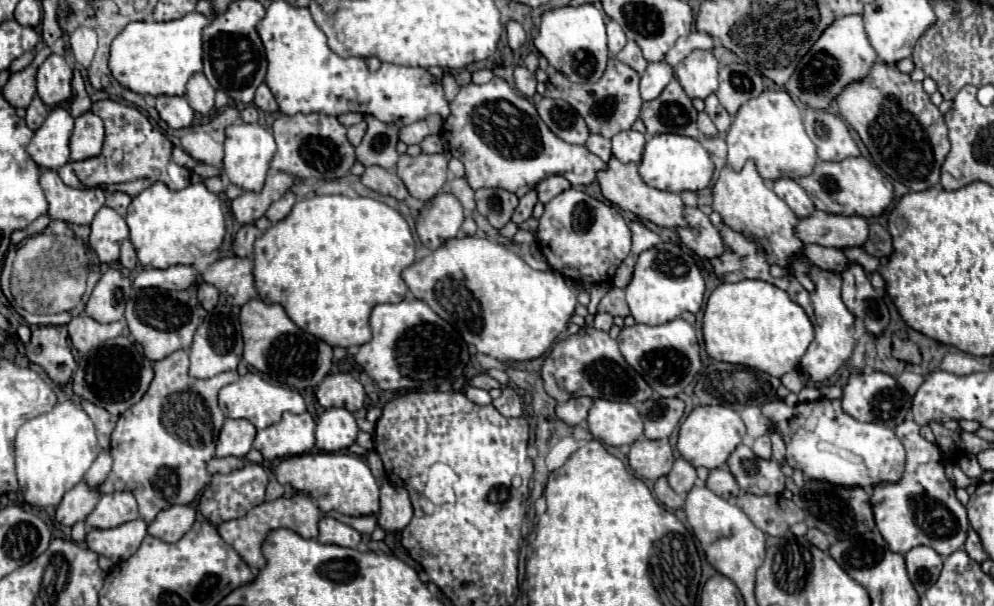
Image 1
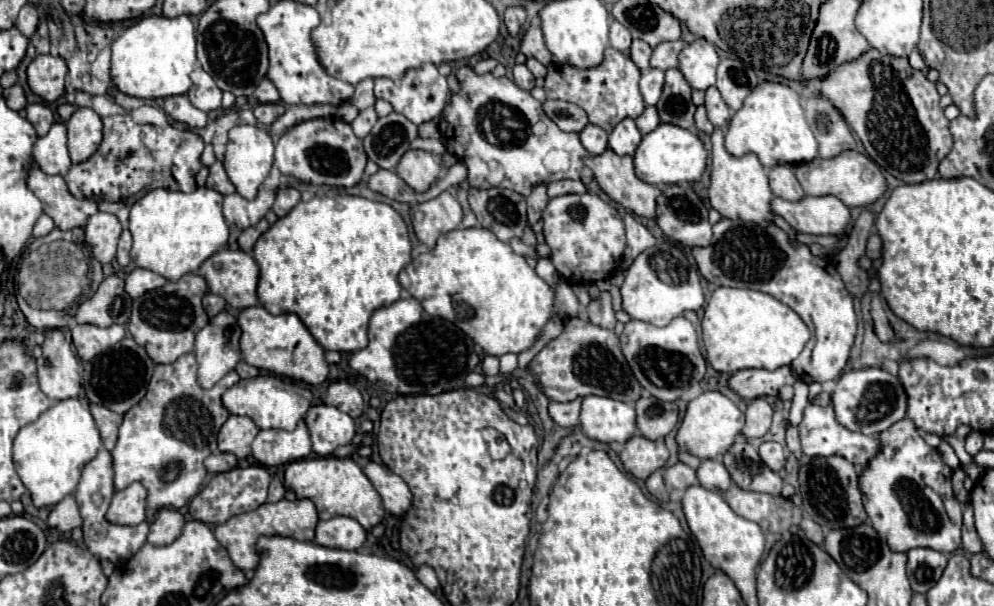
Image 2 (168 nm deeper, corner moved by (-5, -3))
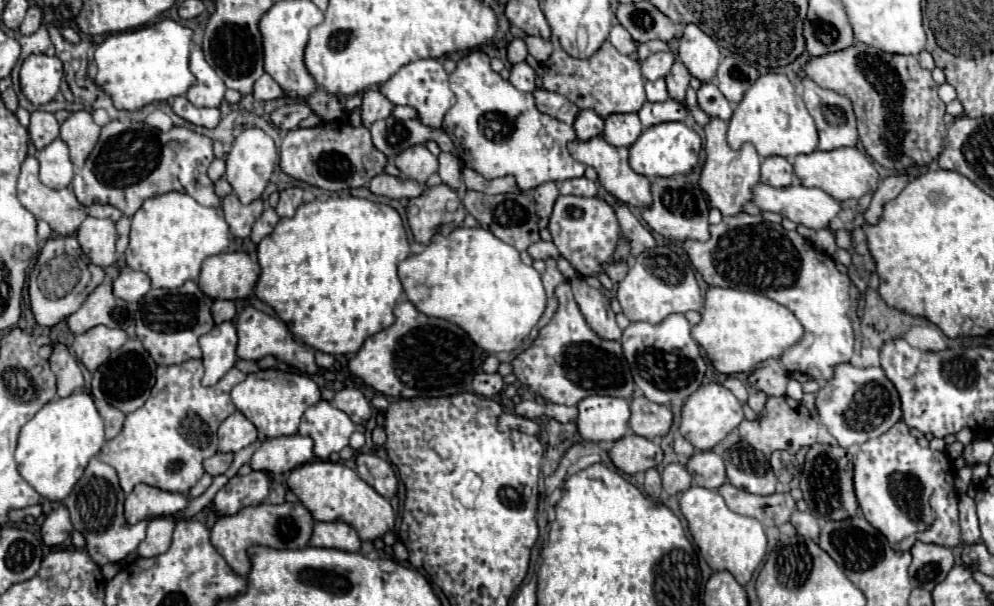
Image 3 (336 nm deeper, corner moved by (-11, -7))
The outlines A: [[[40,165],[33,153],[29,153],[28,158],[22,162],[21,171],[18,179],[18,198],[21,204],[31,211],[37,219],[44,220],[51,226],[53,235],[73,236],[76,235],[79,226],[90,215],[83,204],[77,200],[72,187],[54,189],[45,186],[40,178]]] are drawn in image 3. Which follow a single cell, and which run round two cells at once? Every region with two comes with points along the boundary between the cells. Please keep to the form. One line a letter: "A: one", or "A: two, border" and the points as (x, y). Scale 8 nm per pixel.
A: one

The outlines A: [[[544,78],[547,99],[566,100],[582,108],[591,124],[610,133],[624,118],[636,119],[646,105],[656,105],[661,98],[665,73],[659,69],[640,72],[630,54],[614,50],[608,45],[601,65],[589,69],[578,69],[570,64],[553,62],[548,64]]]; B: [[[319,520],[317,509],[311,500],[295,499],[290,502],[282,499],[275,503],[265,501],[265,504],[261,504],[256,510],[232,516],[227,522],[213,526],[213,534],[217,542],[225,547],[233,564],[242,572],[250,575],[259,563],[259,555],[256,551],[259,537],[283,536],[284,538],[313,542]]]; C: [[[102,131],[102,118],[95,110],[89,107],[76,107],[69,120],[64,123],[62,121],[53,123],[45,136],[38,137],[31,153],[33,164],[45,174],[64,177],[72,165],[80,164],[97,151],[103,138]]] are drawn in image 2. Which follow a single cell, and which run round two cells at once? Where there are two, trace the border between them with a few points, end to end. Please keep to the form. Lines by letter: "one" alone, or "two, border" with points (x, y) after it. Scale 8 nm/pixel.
A: two, border (642, 73), (638, 79), (638, 87), (641, 97), (646, 104)
B: one
C: two, border (64, 123), (63, 125), (66, 130), (65, 143), (72, 164)

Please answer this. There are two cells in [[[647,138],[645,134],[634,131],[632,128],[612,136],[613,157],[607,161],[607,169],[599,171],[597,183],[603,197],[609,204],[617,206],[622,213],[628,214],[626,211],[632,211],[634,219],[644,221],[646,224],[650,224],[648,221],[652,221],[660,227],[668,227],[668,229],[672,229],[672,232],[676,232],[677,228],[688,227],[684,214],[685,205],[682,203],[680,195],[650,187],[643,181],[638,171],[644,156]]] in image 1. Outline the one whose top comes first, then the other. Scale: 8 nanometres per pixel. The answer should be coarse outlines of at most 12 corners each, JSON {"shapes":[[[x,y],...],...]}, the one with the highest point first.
{"shapes":[[[632,128],[612,136],[613,157],[640,164],[647,136]],[[616,157],[599,171],[603,197],[634,219],[688,227],[680,195],[643,181]]]}

